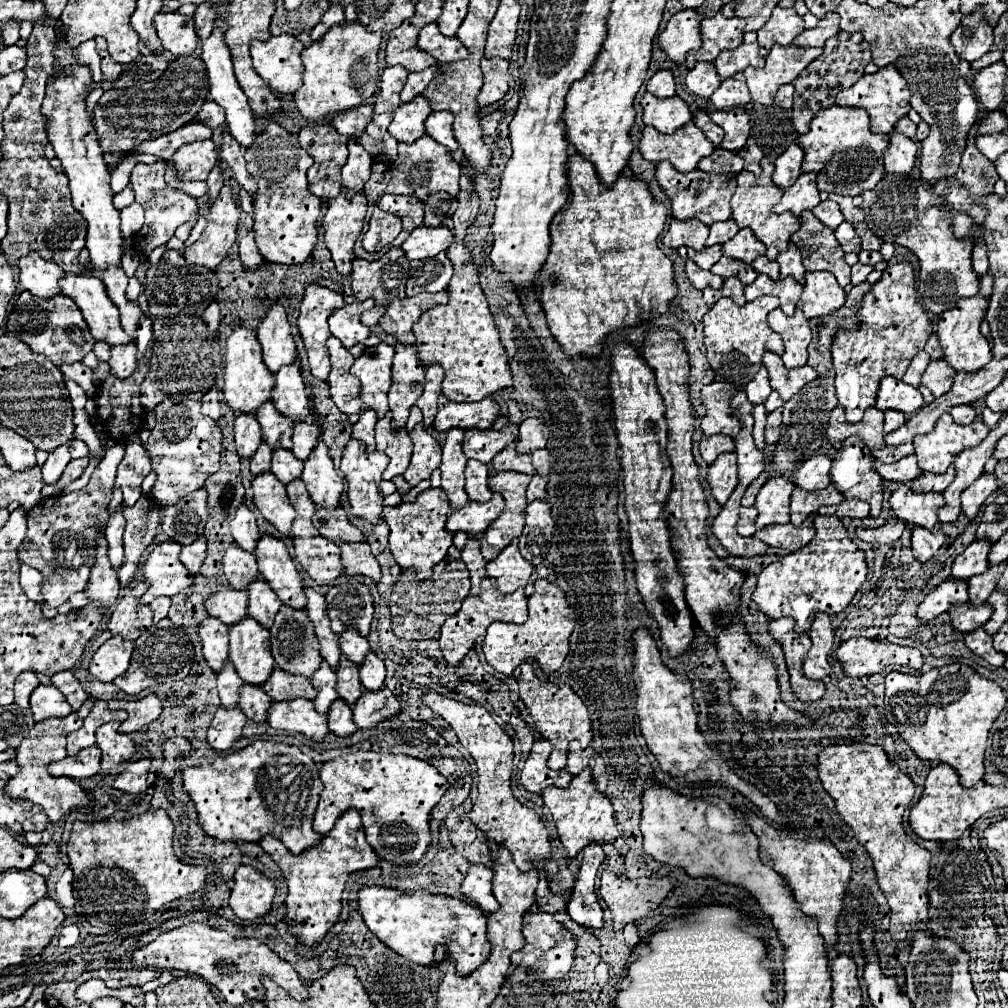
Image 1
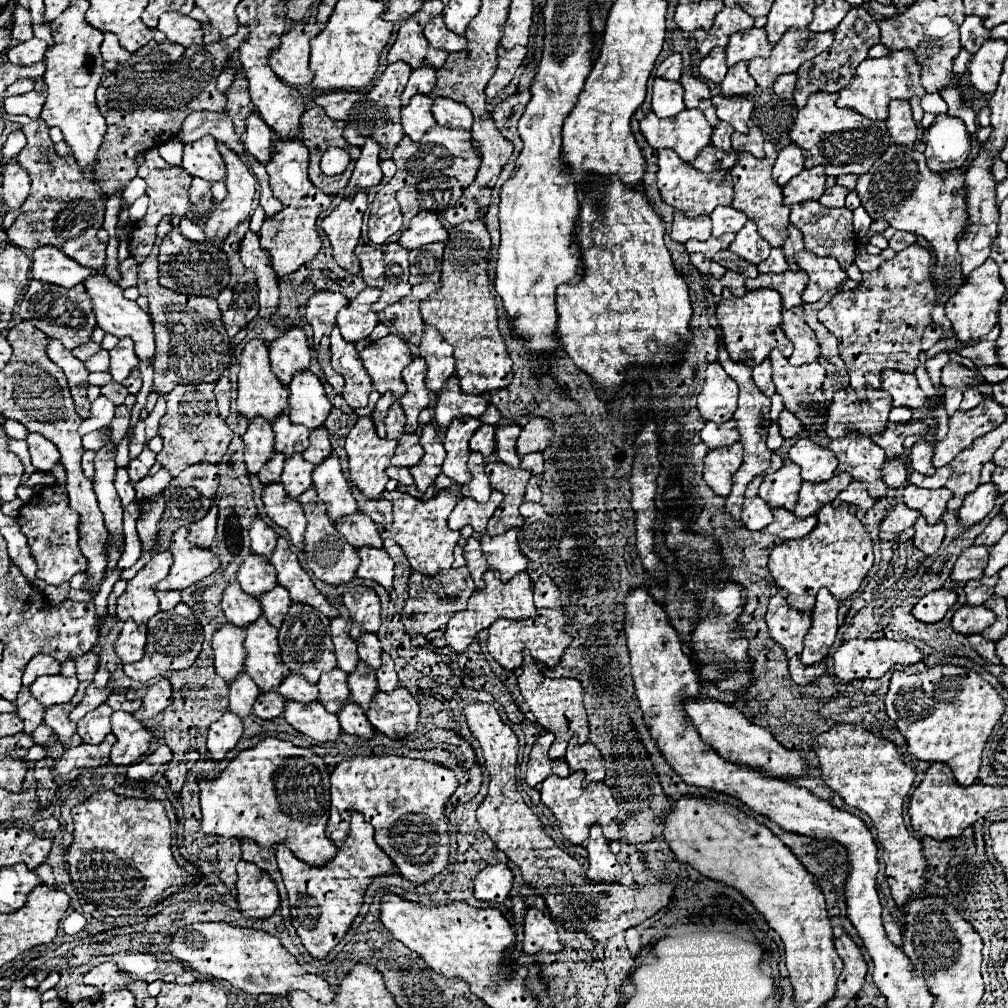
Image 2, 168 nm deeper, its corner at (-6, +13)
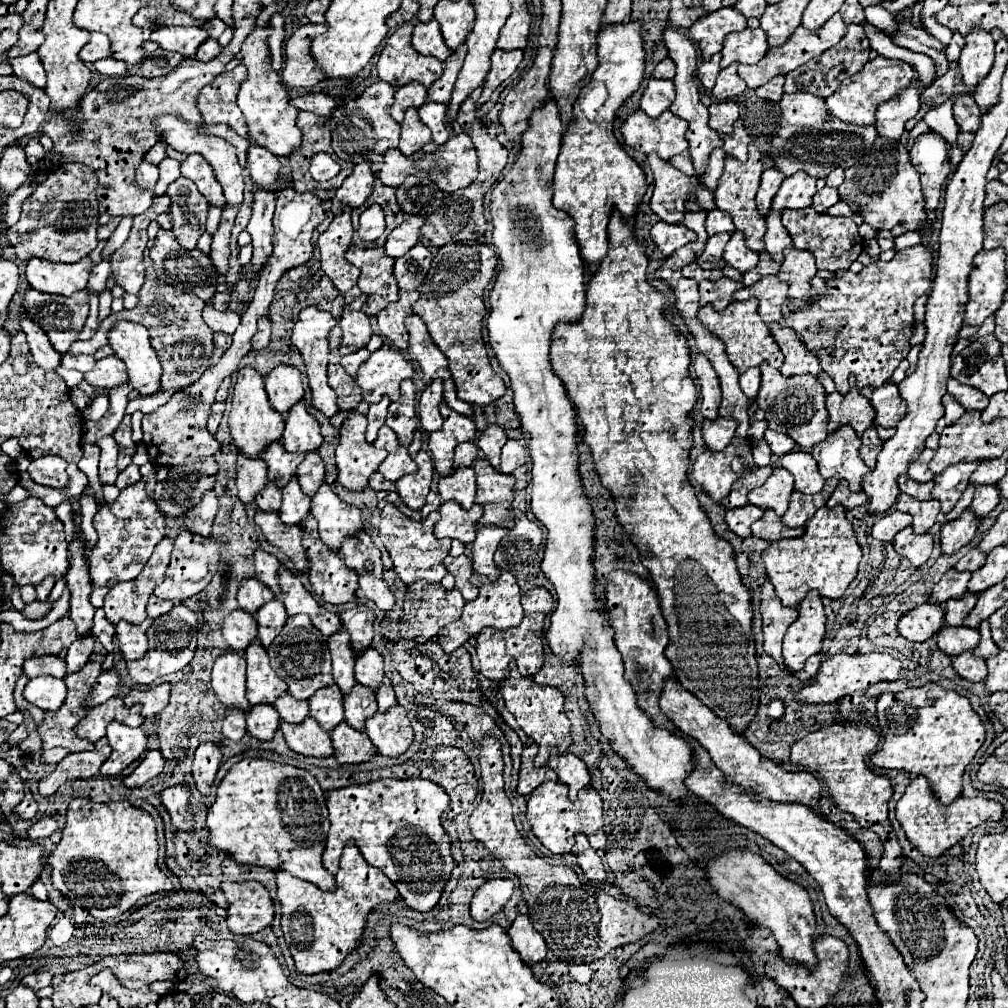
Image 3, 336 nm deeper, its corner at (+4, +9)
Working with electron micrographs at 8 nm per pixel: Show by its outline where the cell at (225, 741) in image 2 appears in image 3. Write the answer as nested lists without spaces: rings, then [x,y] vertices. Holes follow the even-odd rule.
[[[202,743],[196,749],[196,757],[194,757],[194,765],[192,765],[192,777],[194,777],[196,789],[200,791],[200,795],[204,795],[204,797],[210,795],[210,789],[214,785],[220,763],[222,763],[222,753],[220,753],[218,745]]]

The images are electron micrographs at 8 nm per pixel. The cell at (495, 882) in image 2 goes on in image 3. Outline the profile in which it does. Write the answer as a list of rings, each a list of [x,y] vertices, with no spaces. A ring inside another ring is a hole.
[[[488,879],[480,889],[476,889],[472,903],[470,903],[470,915],[474,921],[486,921],[494,913],[498,913],[508,899],[512,897],[514,883],[510,879]]]

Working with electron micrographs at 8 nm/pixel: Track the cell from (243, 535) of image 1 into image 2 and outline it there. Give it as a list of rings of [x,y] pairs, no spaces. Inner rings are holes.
[[[254,517],[254,523],[250,525],[250,543],[252,543],[254,553],[258,551],[266,559],[270,559],[276,545],[276,533],[260,517]]]

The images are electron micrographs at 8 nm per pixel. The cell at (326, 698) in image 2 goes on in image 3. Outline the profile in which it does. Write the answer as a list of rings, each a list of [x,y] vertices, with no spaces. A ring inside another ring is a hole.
[[[338,685],[318,689],[316,695],[310,699],[310,717],[318,721],[322,729],[328,733],[344,721],[344,709],[342,709],[342,693]]]

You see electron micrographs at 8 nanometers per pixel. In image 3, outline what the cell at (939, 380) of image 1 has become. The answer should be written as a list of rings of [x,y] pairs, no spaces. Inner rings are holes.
[[[948,379],[948,393],[966,409],[966,411],[984,411],[988,405],[988,397],[980,393],[976,387],[962,385],[956,379]]]

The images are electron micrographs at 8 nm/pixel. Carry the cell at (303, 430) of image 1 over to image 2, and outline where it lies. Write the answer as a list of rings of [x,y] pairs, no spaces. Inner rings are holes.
[[[322,425],[322,429],[314,429],[310,431],[310,447],[302,453],[302,457],[306,461],[310,461],[312,465],[318,465],[324,457],[330,455],[330,435],[328,429]]]

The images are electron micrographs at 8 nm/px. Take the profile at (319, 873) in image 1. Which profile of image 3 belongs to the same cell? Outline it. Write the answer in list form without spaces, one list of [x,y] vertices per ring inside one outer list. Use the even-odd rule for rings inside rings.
[[[348,843],[342,853],[336,875],[336,891],[322,891],[308,881],[288,875],[286,871],[276,871],[276,879],[284,939],[294,957],[296,971],[304,975],[338,969],[340,963],[362,943],[370,911],[382,903],[398,901],[392,881],[382,871],[368,865],[354,843]]]

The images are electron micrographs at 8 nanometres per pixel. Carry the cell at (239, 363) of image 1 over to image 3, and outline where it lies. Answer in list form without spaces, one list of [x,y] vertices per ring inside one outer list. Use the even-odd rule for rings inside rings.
[[[250,367],[240,369],[236,375],[228,425],[230,425],[230,435],[232,435],[234,445],[246,457],[260,457],[264,449],[268,449],[272,441],[280,441],[284,433],[284,417],[270,407],[268,395],[264,389],[264,379]]]

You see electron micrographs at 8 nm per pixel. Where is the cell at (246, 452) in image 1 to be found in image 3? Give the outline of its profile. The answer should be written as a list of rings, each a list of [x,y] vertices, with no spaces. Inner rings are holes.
[[[242,453],[238,455],[238,473],[236,473],[236,485],[238,485],[238,497],[244,505],[254,503],[256,493],[260,493],[260,489],[264,489],[264,485],[268,483],[266,479],[266,465],[262,461],[262,457],[250,459],[244,457]]]

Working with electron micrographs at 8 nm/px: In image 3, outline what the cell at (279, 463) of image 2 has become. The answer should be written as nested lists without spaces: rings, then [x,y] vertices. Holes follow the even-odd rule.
[[[268,483],[266,489],[262,489],[256,497],[256,507],[262,511],[278,511],[282,505],[282,491],[276,487],[276,483]]]

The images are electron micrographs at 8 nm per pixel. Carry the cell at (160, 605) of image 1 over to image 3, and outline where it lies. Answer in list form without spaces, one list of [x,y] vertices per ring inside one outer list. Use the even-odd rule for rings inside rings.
[[[152,595],[152,597],[150,597],[150,603],[148,603],[148,617],[156,619],[156,617],[160,617],[160,615],[168,613],[168,611],[170,611],[172,607],[174,607],[174,603],[172,603],[172,601],[164,601],[164,599],[156,599],[156,597]]]

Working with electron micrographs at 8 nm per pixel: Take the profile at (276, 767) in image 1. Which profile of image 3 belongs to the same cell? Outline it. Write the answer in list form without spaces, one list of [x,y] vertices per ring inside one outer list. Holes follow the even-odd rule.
[[[242,759],[218,785],[216,801],[208,809],[208,829],[210,845],[228,853],[240,865],[258,865],[272,871],[282,869],[298,879],[314,883],[322,891],[334,891],[334,875],[322,865],[324,841],[328,837],[326,795],[308,769],[296,769],[268,759]]]

